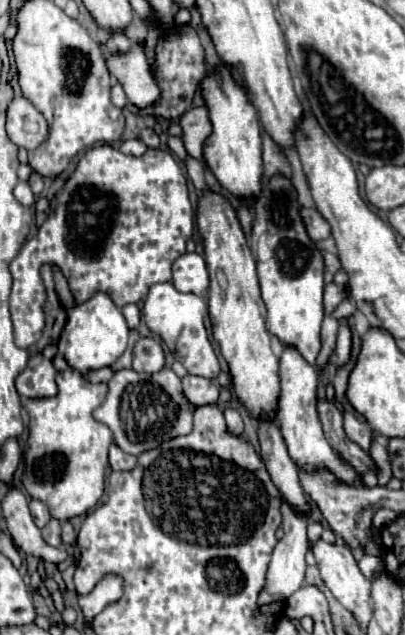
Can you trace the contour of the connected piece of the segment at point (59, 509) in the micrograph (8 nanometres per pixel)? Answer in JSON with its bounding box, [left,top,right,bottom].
[23,367,113,521]

